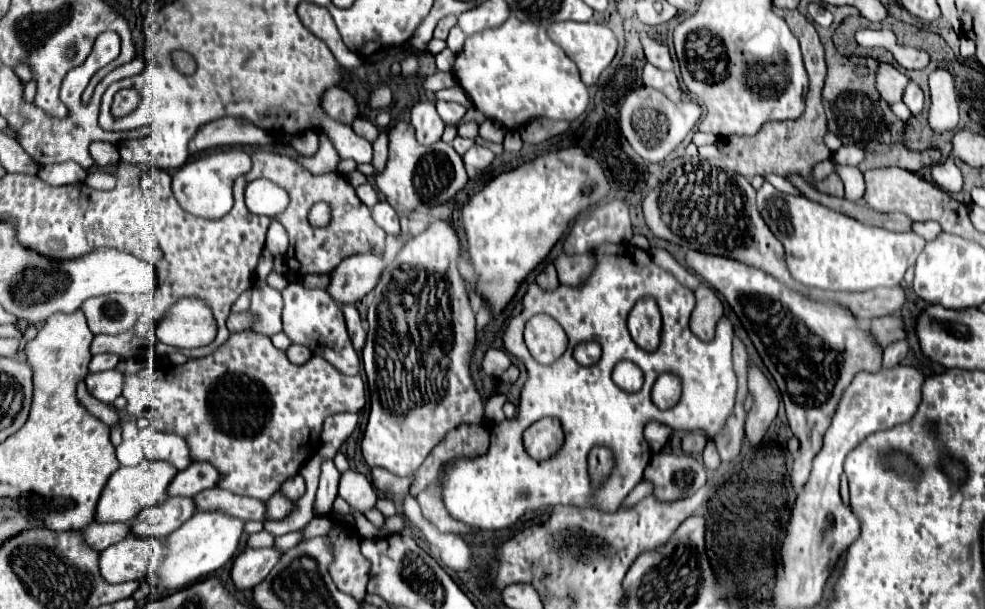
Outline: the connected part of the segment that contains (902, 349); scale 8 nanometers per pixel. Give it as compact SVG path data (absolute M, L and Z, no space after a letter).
M897 341L897 343L891 343L885 351L883 351L883 369L893 369L895 365L899 365L899 361L907 355L909 347L907 347L907 341Z

